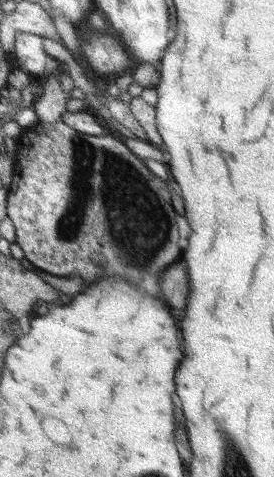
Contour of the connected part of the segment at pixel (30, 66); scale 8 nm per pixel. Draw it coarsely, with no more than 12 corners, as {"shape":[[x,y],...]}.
{"shape":[[17,35],[17,59],[32,77],[46,72],[42,37]]}

